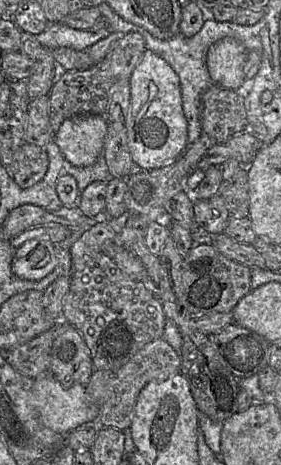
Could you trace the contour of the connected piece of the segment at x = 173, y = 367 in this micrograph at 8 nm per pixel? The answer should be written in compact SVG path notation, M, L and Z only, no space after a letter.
M159 338L141 348L130 360L117 370L94 370L86 385L86 393L98 409L98 418L93 422L96 429L128 429L140 391L153 380L166 380L180 373L181 358L164 339Z

